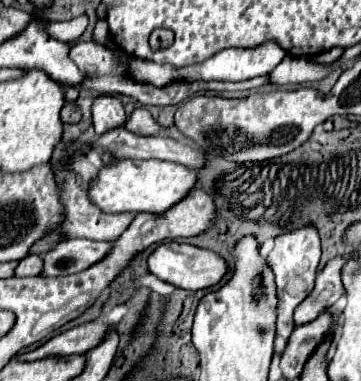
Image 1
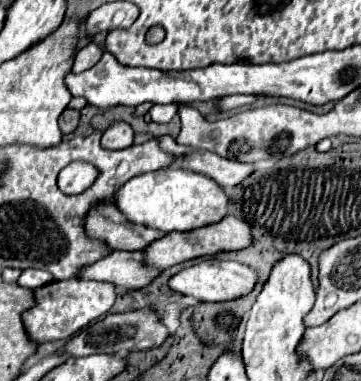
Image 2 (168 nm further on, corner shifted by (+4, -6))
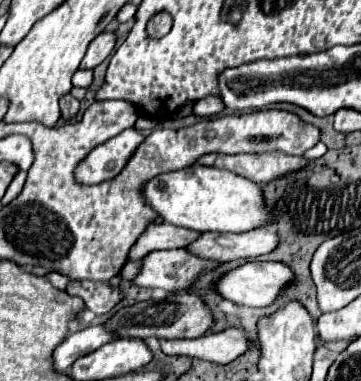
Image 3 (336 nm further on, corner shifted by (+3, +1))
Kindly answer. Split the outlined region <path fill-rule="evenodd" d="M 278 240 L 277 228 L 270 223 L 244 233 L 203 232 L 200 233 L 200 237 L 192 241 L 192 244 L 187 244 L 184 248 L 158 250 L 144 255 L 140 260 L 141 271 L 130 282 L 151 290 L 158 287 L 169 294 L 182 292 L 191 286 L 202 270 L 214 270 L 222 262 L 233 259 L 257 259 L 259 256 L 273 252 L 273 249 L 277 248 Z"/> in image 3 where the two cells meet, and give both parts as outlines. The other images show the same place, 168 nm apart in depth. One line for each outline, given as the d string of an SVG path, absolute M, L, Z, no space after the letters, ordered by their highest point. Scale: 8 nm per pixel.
M269 223L244 233L203 232L184 249L192 255L213 262L254 260L273 252L277 248L278 240L276 226Z
M184 248L158 250L141 258L141 271L133 277L133 285L164 289L169 294L188 289L202 270L214 270L221 264L201 259Z

